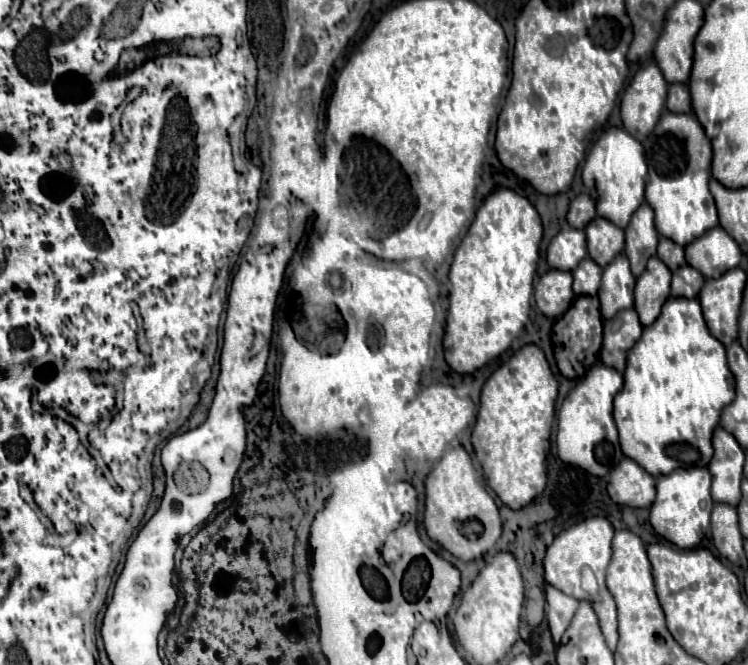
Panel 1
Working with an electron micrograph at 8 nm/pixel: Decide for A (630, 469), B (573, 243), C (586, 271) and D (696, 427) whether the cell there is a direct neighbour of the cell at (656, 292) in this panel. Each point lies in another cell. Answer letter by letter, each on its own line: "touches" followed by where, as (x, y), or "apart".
A: apart
B: apart
C: apart
D: touches (659, 314)

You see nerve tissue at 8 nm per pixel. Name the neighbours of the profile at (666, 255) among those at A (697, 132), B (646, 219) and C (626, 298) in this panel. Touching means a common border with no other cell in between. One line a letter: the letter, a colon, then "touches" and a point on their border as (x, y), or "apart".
A: touches (672, 240)
B: touches (657, 245)
C: apart

